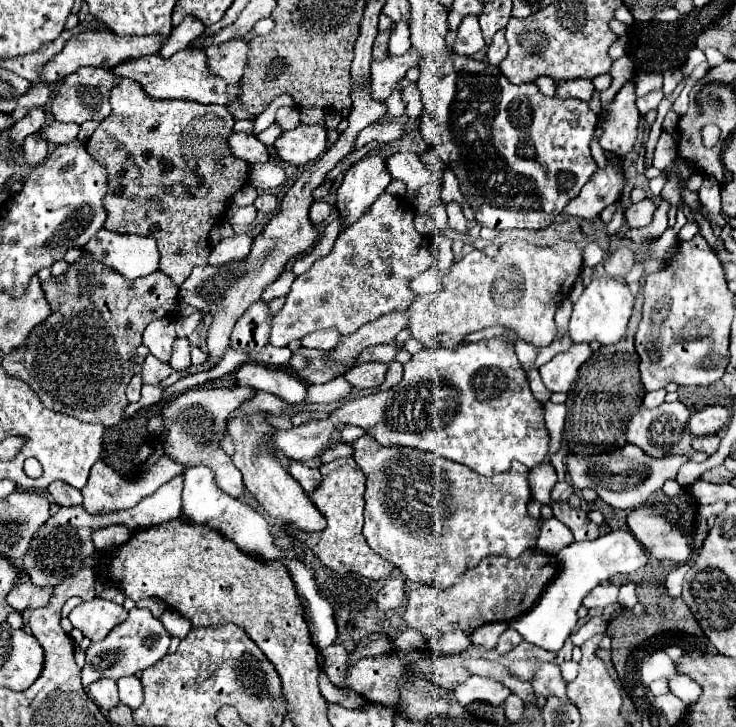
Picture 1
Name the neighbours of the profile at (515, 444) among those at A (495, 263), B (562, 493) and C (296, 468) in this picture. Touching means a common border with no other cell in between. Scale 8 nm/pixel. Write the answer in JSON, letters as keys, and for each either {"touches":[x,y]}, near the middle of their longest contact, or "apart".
{"A":{"touches":[444,348]},"B":"apart","C":{"touches":[296,460]}}

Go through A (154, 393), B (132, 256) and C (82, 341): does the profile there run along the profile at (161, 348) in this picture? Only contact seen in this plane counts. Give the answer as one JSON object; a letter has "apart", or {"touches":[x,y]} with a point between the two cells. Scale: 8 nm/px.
{"A":"apart","B":"apart","C":{"touches":[153,321]}}

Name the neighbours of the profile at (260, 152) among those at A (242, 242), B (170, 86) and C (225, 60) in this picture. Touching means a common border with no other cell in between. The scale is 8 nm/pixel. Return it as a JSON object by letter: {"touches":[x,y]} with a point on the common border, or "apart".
{"A":"apart","B":"apart","C":"apart"}

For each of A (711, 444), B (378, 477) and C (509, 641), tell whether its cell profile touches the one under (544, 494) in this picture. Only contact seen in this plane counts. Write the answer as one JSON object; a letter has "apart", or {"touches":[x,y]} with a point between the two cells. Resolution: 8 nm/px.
{"A":"apart","B":{"touches":[529,484]},"C":"apart"}

